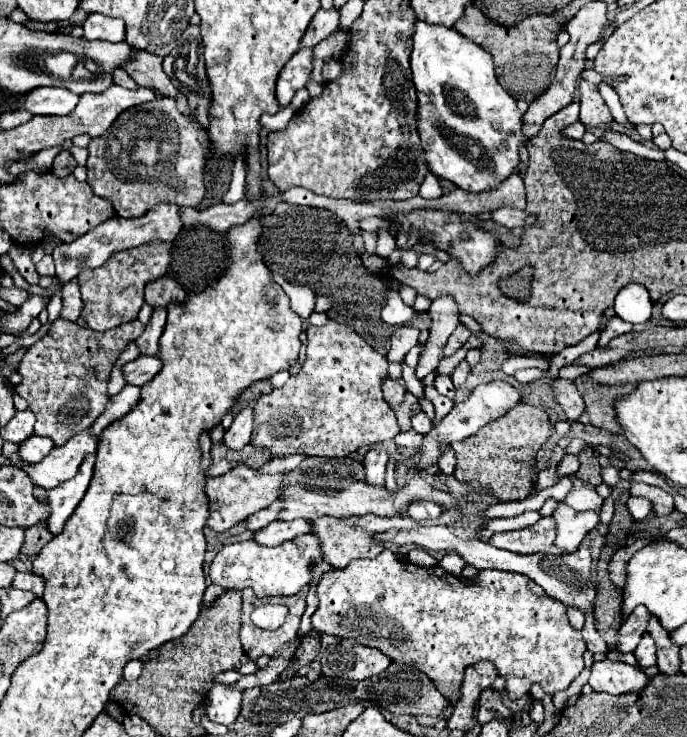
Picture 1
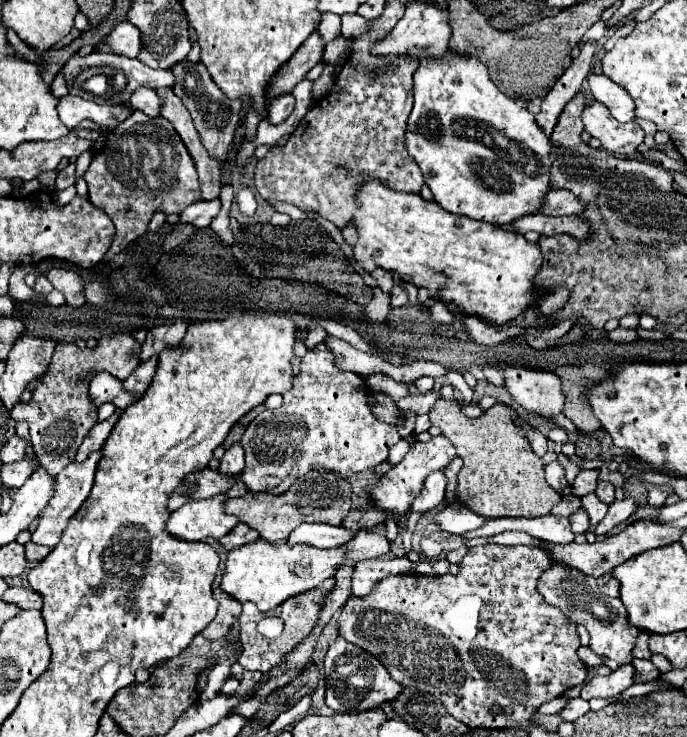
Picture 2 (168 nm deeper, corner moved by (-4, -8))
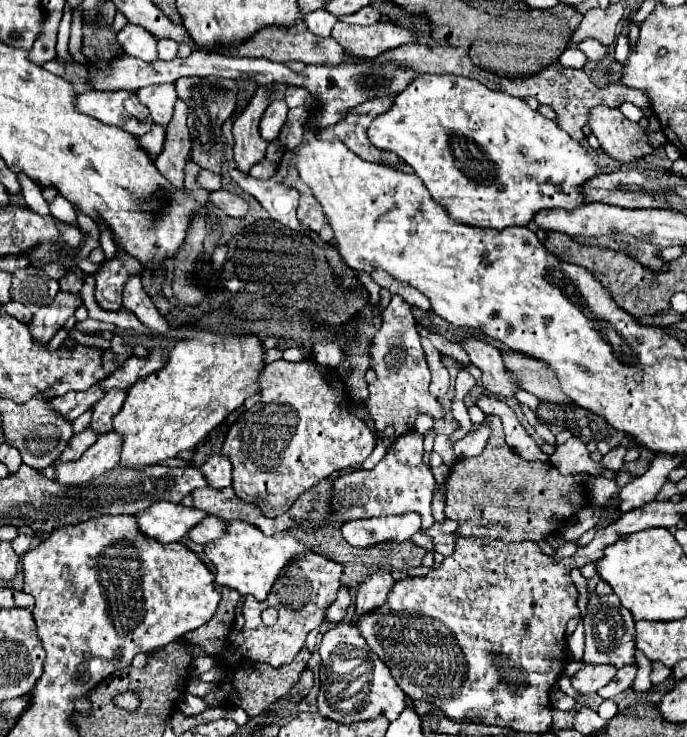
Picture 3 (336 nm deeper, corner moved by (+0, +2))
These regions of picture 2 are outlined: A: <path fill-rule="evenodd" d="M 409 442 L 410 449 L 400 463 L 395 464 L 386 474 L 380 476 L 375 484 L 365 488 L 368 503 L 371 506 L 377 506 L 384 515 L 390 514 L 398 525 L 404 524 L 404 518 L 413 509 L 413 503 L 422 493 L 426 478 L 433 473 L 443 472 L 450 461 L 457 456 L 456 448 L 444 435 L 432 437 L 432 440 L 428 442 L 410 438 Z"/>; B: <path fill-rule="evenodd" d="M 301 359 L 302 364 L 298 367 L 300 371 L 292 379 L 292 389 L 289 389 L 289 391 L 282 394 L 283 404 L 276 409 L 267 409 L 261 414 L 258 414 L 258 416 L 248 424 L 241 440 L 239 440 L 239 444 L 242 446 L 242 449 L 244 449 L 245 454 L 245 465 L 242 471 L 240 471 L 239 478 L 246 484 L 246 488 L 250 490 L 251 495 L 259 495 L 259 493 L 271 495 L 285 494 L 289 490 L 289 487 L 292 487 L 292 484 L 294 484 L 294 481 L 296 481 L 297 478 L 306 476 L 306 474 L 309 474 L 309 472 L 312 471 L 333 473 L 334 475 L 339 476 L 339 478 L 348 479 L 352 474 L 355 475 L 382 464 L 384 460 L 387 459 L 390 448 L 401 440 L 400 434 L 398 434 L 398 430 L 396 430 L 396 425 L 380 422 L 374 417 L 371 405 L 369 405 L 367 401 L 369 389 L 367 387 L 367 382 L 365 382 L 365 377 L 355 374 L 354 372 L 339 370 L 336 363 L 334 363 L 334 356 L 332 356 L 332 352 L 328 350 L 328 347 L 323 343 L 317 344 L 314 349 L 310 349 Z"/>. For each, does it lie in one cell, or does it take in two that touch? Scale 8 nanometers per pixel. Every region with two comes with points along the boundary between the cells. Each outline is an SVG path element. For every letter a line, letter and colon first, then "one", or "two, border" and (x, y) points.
A: one
B: one

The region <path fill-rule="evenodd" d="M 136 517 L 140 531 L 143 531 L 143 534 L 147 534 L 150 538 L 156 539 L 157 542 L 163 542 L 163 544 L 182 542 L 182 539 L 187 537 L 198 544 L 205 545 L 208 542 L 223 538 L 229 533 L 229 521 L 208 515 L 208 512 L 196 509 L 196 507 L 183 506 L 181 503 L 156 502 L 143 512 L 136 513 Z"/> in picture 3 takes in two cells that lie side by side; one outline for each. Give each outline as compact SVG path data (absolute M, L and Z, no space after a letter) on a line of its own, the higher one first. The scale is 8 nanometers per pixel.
M161 501L143 512L136 513L140 531L163 544L182 542L194 526L206 518L208 512L181 503Z
M209 515L204 518L203 522L192 528L187 538L198 544L208 544L208 542L213 542L228 535L228 524L229 521L227 520Z

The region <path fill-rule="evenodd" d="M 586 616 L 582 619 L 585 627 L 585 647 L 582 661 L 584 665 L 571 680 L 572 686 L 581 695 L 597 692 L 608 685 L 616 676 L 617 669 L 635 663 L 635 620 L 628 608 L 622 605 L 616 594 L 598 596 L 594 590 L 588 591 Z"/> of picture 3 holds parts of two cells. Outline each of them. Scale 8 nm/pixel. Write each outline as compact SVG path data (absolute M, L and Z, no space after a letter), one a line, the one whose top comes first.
M594 590L588 591L586 616L582 619L585 627L585 647L582 661L588 664L613 664L617 669L635 663L635 620L628 608L622 605L616 594L598 596Z
M584 663L571 680L572 686L581 695L597 692L600 688L608 685L617 674L617 667L613 664L598 665Z

